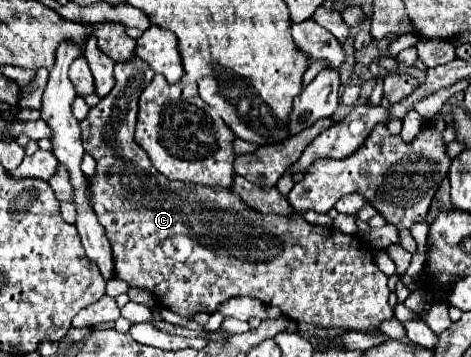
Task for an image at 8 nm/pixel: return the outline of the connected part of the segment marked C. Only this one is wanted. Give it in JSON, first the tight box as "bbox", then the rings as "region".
{"bbox":[80,56,394,334],"region":[[[134,56],[128,62],[118,62],[114,76],[114,90],[90,108],[80,126],[84,150],[98,164],[92,178],[92,204],[112,244],[116,278],[124,280],[128,286],[152,292],[162,308],[188,320],[200,312],[214,314],[222,302],[238,296],[250,296],[262,300],[266,306],[278,306],[284,316],[294,322],[366,334],[378,334],[376,326],[394,318],[394,310],[388,306],[388,278],[374,264],[374,252],[360,236],[344,234],[338,228],[308,224],[304,218],[278,214],[264,214],[262,230],[262,214],[248,208],[232,188],[166,180],[152,166],[148,154],[134,142],[138,98],[154,72],[142,58]]]}

